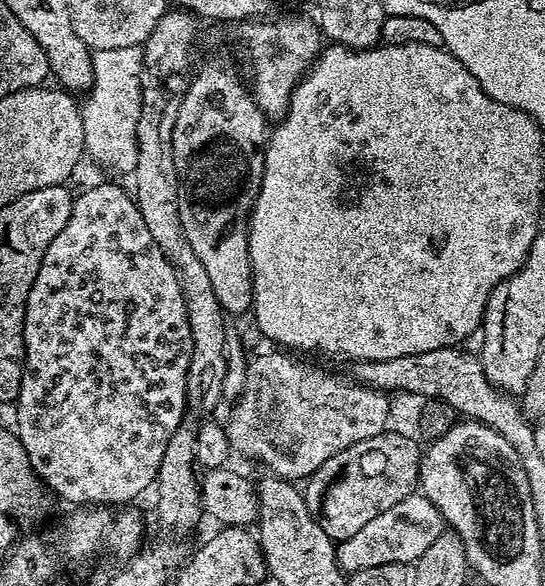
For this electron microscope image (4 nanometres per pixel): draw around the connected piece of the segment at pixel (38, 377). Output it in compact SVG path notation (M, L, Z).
M102 182L99 186L90 186L81 195L80 193L74 199L74 207L70 213L68 224L64 224L64 228L60 228L60 233L56 236L56 240L52 240L52 244L48 244L48 252L44 252L44 260L40 264L40 272L36 272L36 280L32 284L32 292L28 292L28 300L26 301L26 315L24 316L24 328L22 329L24 336L24 348L26 349L26 366L22 370L22 383L20 384L20 392L16 409L18 409L18 426L16 425L16 433L18 438L24 444L24 452L28 456L28 460L32 464L32 468L37 472L39 478L55 495L59 494L66 502L75 502L73 505L78 508L110 508L113 502L122 502L118 504L130 504L133 498L138 498L146 489L148 491L155 485L157 480L157 472L160 470L160 464L164 457L164 450L172 439L172 434L176 432L176 428L181 426L184 421L184 413L186 409L186 377L188 376L188 364L192 356L192 328L188 324L188 312L186 311L186 301L182 295L182 289L178 283L178 271L172 268L172 264L168 264L168 260L164 256L164 252L160 252L160 248L156 244L156 240L152 240L152 232L148 232L147 226L144 224L144 216L140 216L140 208L134 201L129 189L121 190L118 186L113 186L110 182Z

